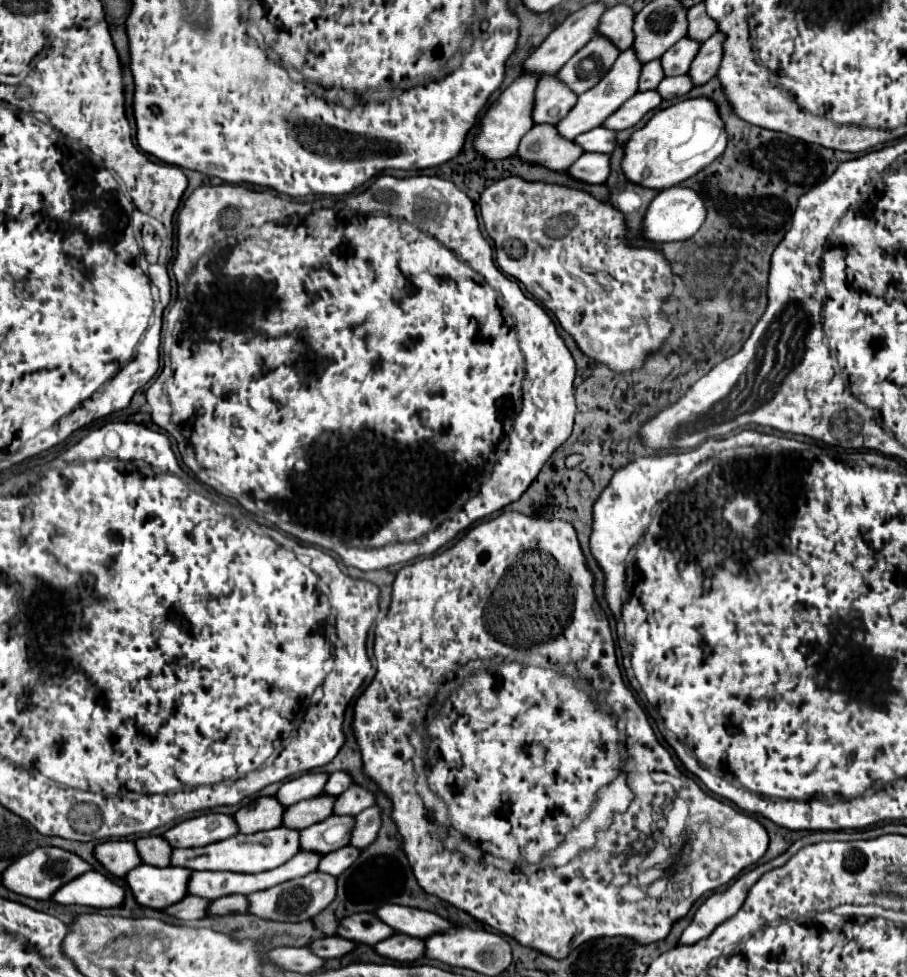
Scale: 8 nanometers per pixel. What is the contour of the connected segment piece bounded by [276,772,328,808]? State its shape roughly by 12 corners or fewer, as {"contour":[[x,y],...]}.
{"contour":[[308,772],[280,786],[276,800],[288,808],[318,796],[328,774]]}

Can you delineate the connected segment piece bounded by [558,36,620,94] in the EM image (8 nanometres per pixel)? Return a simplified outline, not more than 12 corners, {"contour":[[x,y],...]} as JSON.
{"contour":[[594,36],[558,72],[576,94],[594,88],[620,50]]}

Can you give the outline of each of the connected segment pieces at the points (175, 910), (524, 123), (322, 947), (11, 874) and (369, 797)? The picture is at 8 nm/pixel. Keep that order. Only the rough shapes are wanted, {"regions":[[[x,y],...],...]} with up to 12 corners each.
{"regions":[[[186,896],[164,908],[172,918],[188,922],[206,916],[208,900]],[[522,74],[484,112],[474,150],[486,160],[516,154],[534,126],[538,78]],[[340,936],[310,942],[316,956],[342,958],[356,944]],[[46,846],[2,874],[14,894],[48,900],[90,870],[76,854]],[[352,784],[334,802],[332,814],[356,816],[374,806],[374,794]]]}

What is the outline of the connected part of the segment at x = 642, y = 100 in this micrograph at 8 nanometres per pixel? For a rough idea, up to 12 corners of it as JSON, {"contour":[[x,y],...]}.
{"contour":[[656,90],[638,92],[604,128],[614,132],[632,128],[646,112],[658,108]]}

